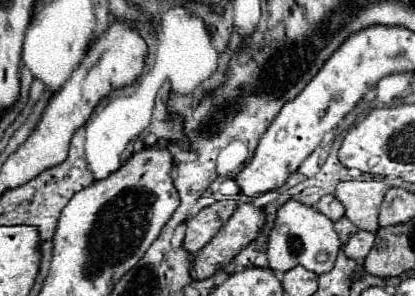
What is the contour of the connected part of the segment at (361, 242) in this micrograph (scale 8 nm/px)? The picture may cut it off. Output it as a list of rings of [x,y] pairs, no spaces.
[[[358,231],[344,245],[344,253],[346,253],[346,257],[350,257],[354,261],[362,261],[368,255],[368,251],[372,249],[372,245],[374,245],[374,235],[368,231]]]

